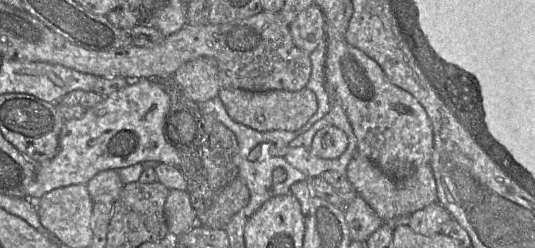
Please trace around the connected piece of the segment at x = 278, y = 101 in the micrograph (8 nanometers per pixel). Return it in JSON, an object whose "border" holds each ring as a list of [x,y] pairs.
{"border":[[[221,87],[218,97],[234,121],[261,132],[270,130],[296,131],[308,122],[318,108],[316,95],[307,87],[299,91],[273,90],[267,92],[250,92]]]}

